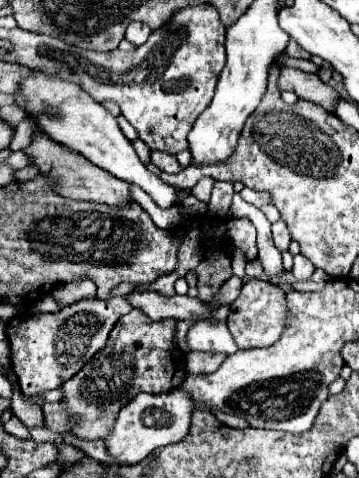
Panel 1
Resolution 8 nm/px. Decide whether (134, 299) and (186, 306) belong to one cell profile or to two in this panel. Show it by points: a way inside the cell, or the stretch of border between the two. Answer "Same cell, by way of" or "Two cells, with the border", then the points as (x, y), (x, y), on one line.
Same cell, by way of (166, 308)

